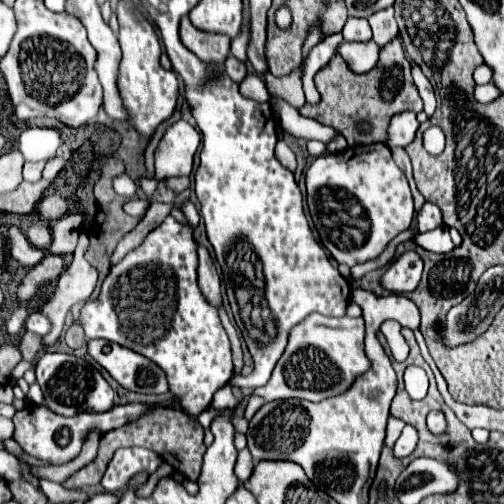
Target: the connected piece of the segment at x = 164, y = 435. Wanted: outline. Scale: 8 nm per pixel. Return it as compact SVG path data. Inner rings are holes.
M158 408L158 410L152 410L146 416L138 418L136 422L130 422L122 428L106 432L100 438L100 448L98 448L94 462L90 462L86 468L74 472L70 478L66 478L66 482L62 482L62 486L64 488L82 488L82 486L100 484L102 474L106 472L106 466L108 466L110 458L114 456L114 452L118 448L126 448L126 446L144 446L144 448L154 450L168 464L172 464L176 472L182 472L192 482L198 480L198 474L202 468L202 458L206 452L204 428L200 426L200 422L194 416L188 416L184 410L176 410L176 408Z

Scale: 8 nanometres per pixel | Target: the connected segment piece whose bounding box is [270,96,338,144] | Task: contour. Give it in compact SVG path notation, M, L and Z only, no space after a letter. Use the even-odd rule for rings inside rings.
M270 96L270 104L272 104L275 114L279 118L281 128L297 138L308 138L308 140L322 140L322 142L332 142L338 136L338 130L330 130L328 126L318 124L316 120L302 116L299 110L282 102L282 98L274 98Z

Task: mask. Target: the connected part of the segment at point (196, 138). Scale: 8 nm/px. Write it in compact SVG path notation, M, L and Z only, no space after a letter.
M186 120L174 122L158 144L156 178L190 176L194 168L194 154L200 146L200 134Z

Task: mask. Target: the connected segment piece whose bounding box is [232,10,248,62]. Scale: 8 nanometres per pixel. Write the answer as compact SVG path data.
M244 10L244 26L242 26L242 32L232 40L232 54L246 62L246 46L248 46L248 10Z

